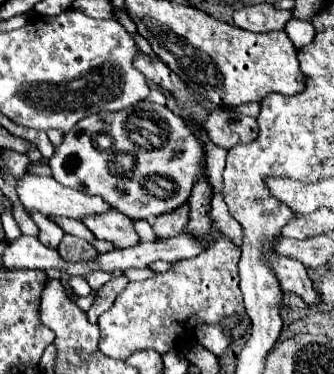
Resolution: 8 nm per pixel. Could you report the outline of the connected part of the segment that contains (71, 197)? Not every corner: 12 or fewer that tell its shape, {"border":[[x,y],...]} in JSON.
{"border":[[24,172],[18,198],[28,212],[82,220],[110,208],[52,176]]}

